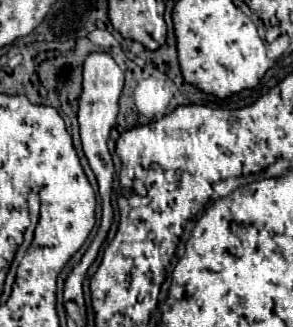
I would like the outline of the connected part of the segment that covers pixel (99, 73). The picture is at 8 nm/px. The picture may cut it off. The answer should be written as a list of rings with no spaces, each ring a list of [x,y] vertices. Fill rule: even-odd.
[[[91,53],[85,59],[85,67],[83,67],[83,93],[79,98],[79,131],[85,157],[89,159],[89,165],[91,165],[95,177],[97,177],[97,183],[99,183],[99,195],[103,199],[103,213],[101,213],[101,225],[99,225],[99,231],[97,231],[95,239],[91,241],[89,249],[85,251],[81,263],[71,271],[71,275],[65,281],[65,299],[83,299],[85,273],[87,273],[89,265],[95,261],[95,257],[97,257],[97,253],[99,253],[105,242],[107,231],[109,231],[109,227],[113,222],[111,196],[114,164],[111,153],[107,149],[107,139],[109,139],[109,131],[113,129],[117,113],[119,113],[121,91],[123,91],[123,71],[113,61],[113,57],[109,53]]]

